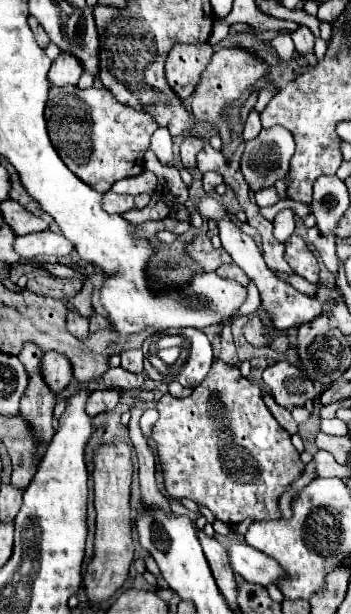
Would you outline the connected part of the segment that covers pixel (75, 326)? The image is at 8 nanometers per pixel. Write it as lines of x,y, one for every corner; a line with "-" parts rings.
69,312
67,314
67,324
65,326
79,340
83,340
83,338
89,336
89,320
83,318
83,316
79,316
77,312

